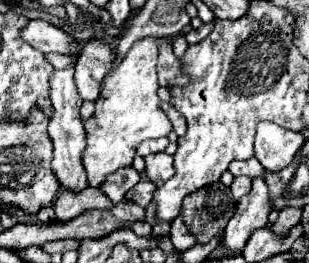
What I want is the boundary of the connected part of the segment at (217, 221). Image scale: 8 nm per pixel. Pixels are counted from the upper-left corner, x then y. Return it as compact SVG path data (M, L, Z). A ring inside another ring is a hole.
M213 184L199 188L183 200L181 216L189 232L199 244L207 244L211 238L223 240L225 224L233 218L237 202L233 200L231 188Z

